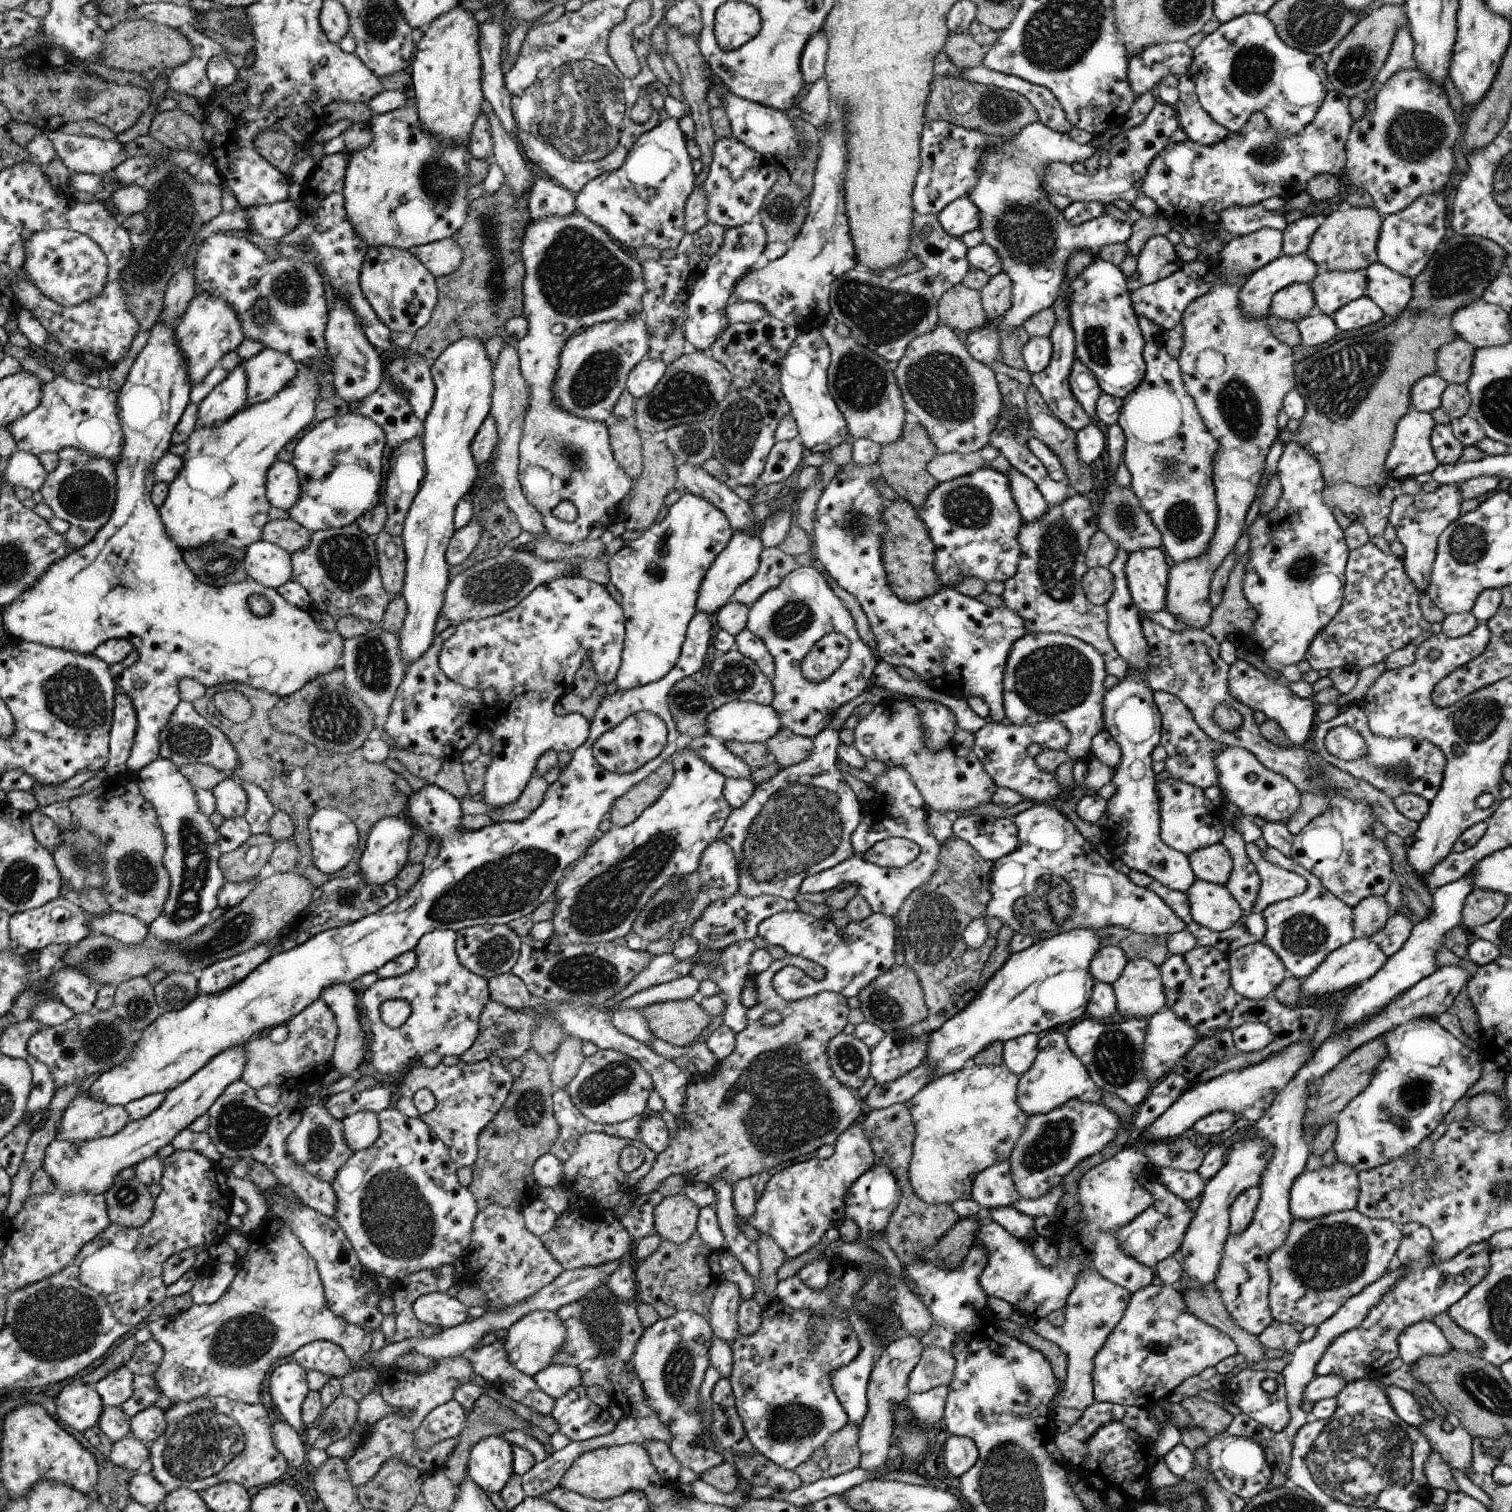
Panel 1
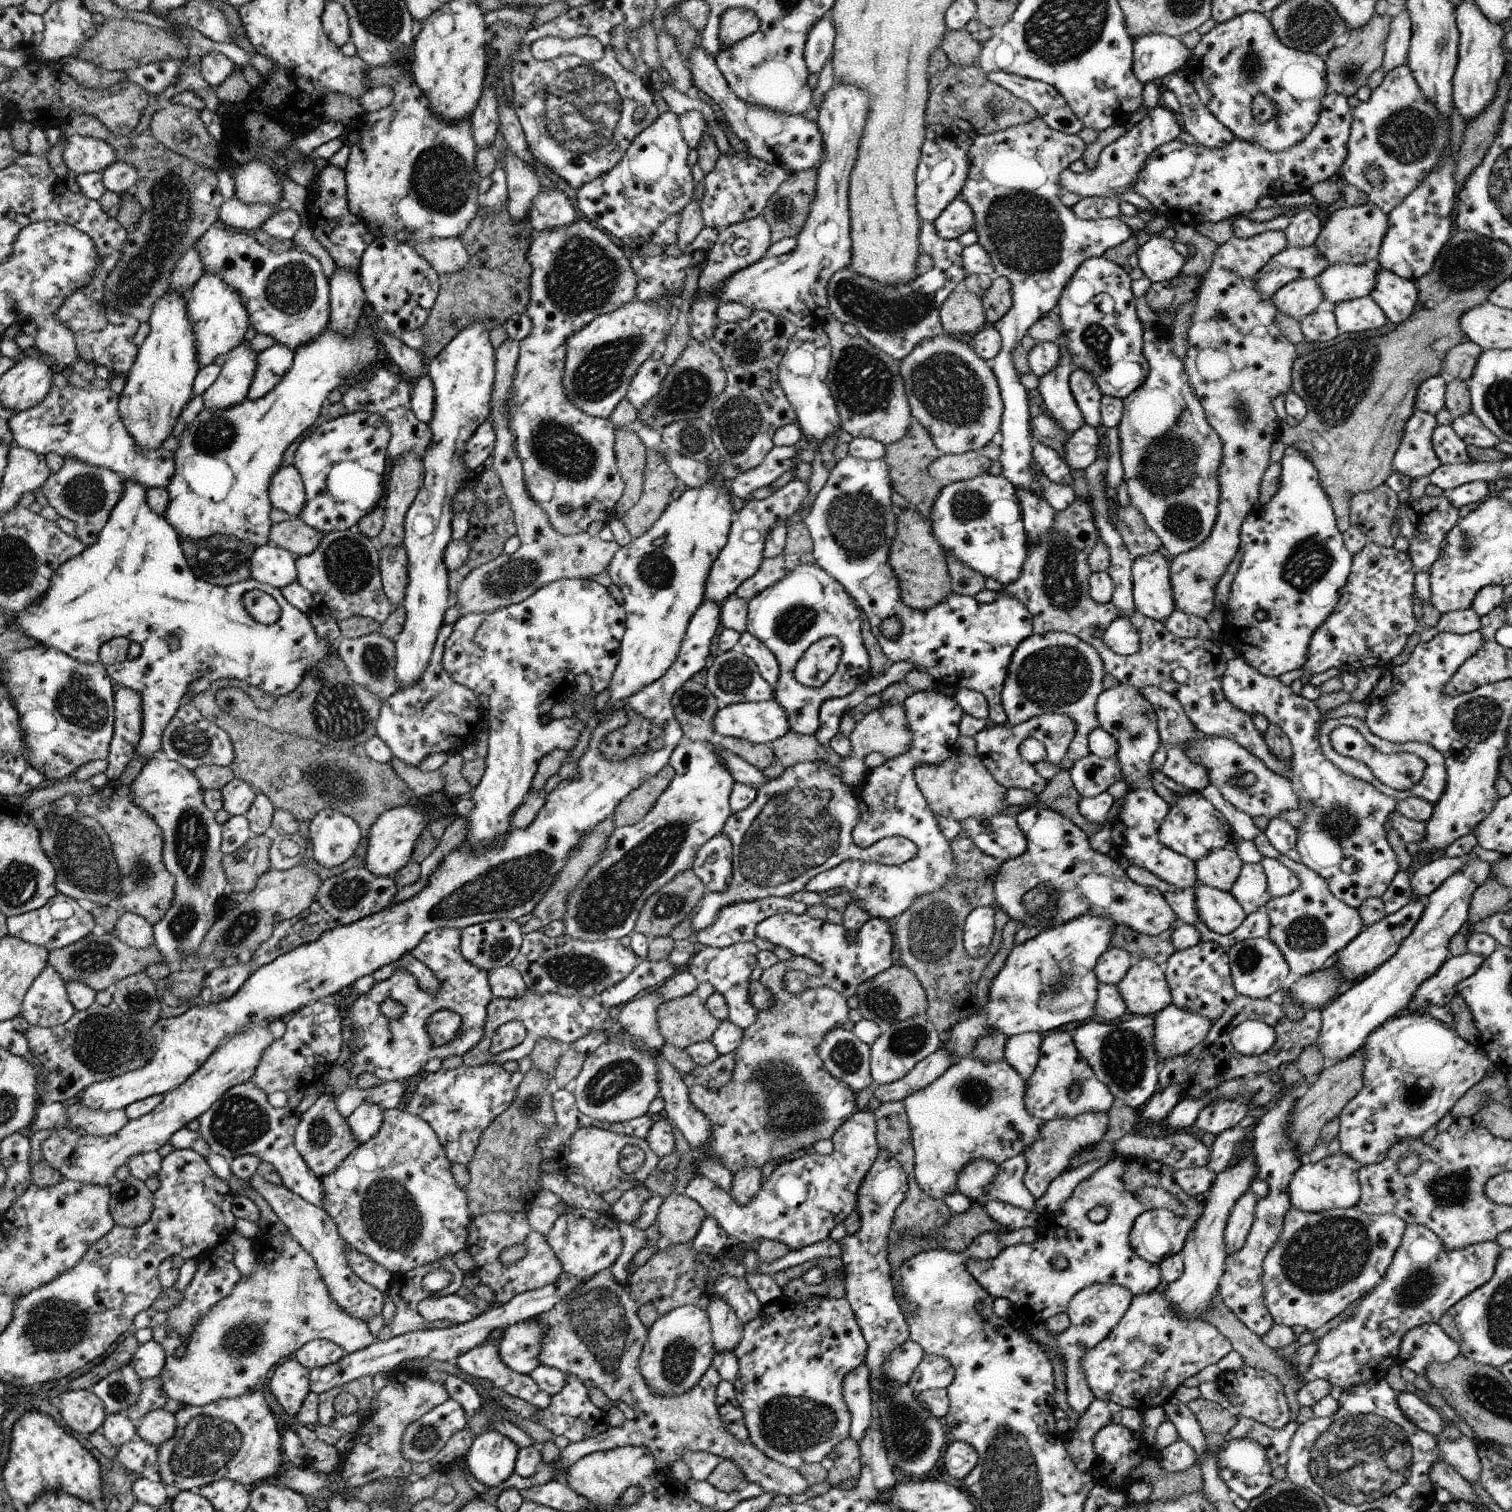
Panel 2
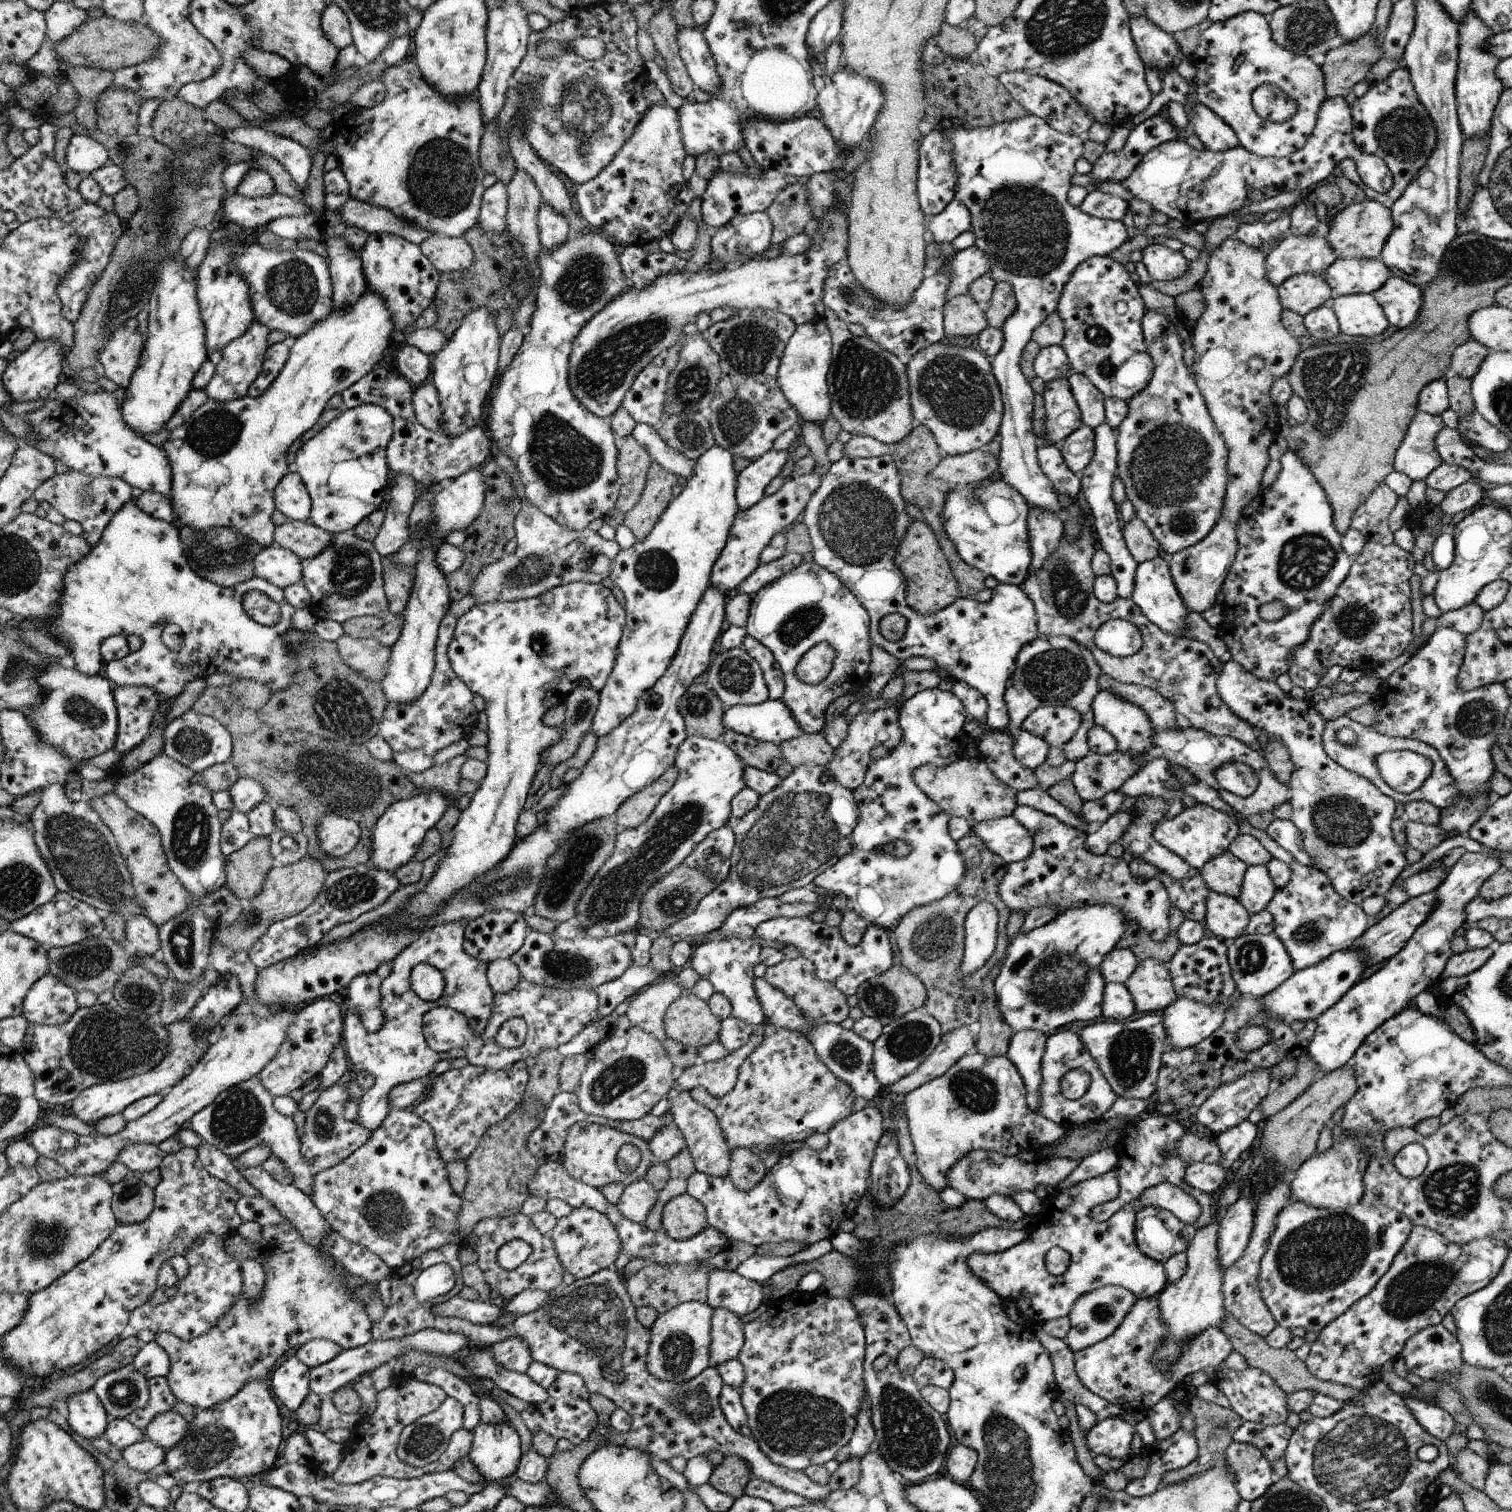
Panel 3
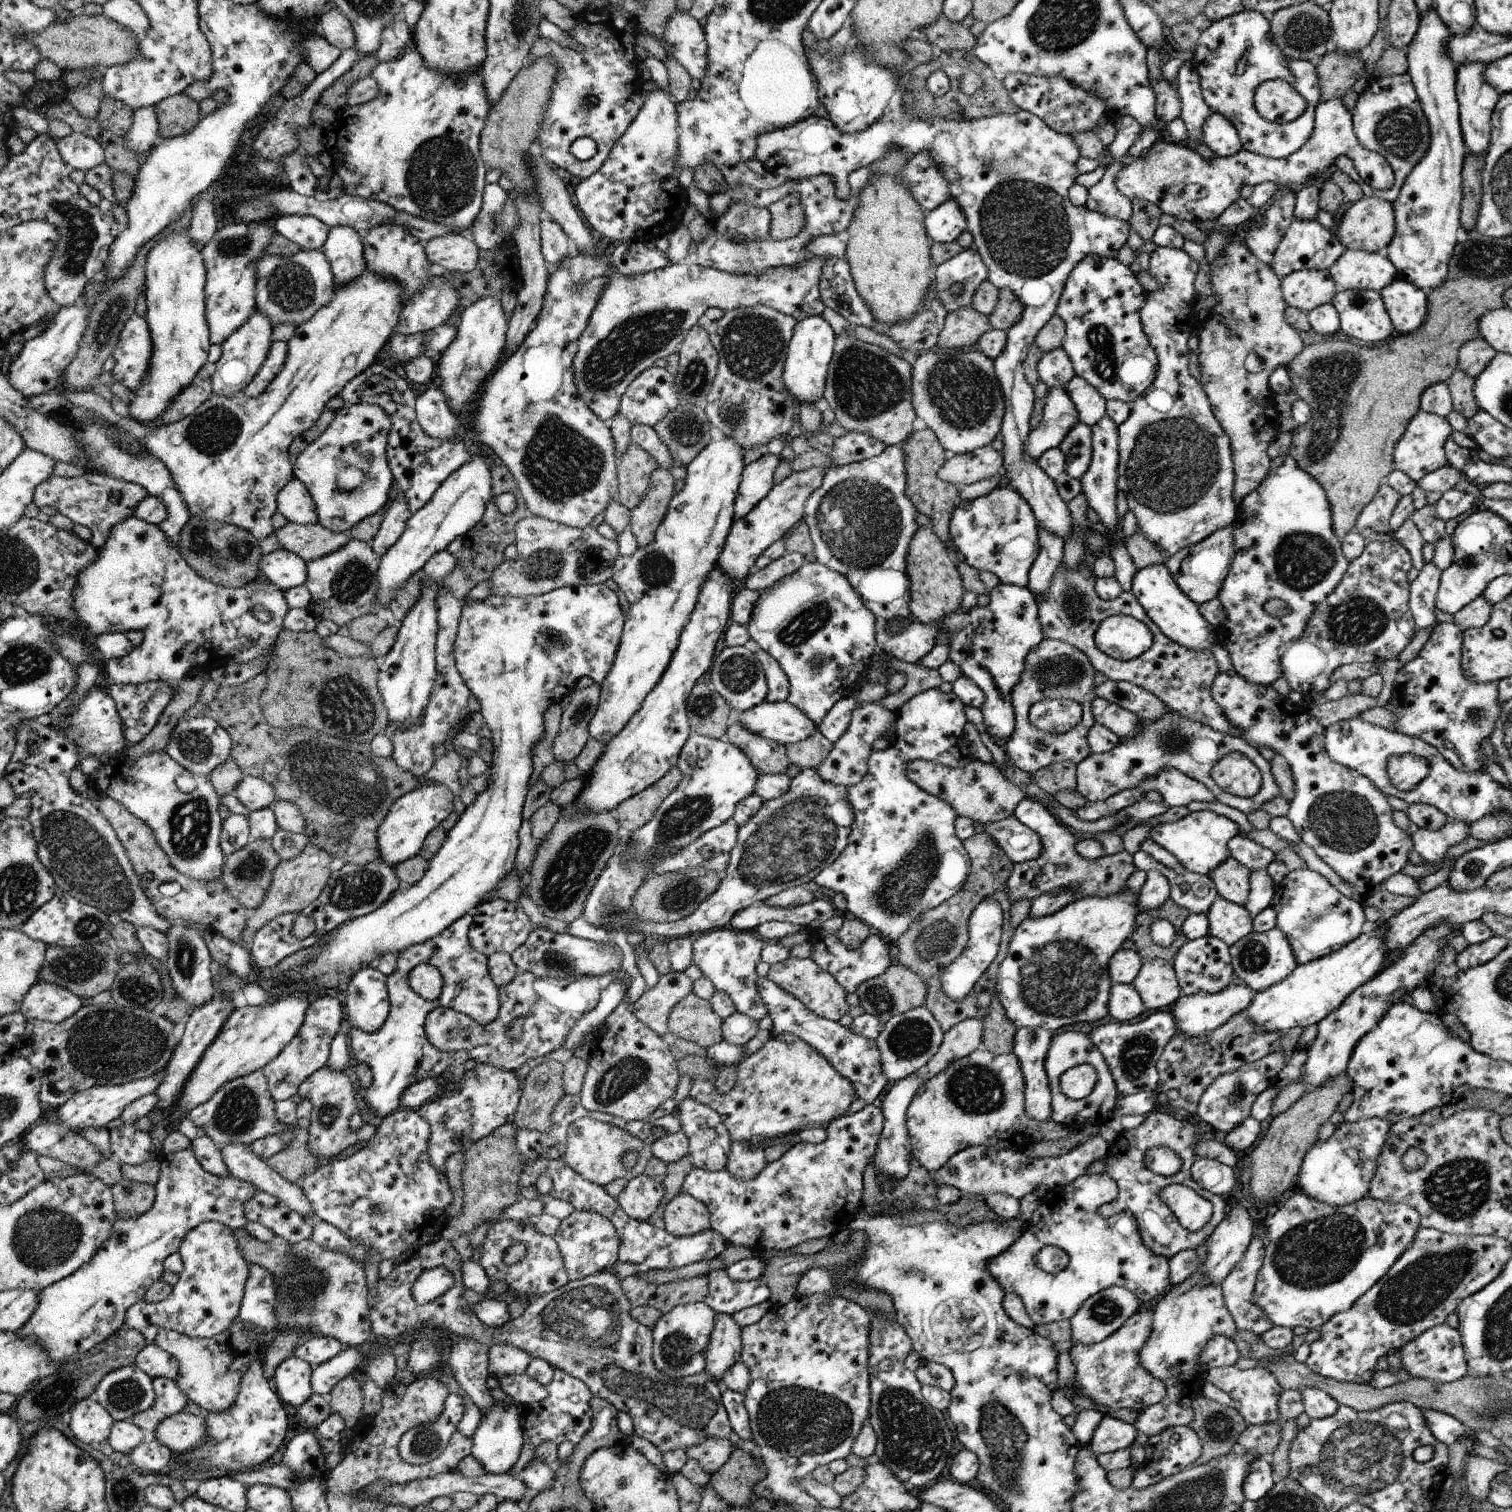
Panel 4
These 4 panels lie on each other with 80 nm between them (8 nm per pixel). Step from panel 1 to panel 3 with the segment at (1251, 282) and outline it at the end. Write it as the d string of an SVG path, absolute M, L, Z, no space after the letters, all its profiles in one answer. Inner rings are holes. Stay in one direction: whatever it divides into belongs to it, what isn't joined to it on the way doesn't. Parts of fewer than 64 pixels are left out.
M1288 234L1266 255L1266 278L1277 288L1294 275L1322 276L1336 259L1324 237Z

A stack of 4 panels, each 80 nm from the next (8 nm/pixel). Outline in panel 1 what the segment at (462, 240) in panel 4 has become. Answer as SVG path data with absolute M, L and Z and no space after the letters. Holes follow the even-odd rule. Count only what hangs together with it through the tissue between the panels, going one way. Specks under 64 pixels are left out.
M452 237L433 243L409 248L433 275L443 277L457 270L461 265L463 254L461 248Z

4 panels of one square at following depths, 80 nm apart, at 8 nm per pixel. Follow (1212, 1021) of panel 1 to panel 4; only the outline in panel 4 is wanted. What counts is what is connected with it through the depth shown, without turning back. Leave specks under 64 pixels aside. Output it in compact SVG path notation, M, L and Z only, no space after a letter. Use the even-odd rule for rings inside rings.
M1210 934L1186 942L1178 949L1173 960L1181 994L1214 994L1224 991L1236 978L1229 947L1223 940Z

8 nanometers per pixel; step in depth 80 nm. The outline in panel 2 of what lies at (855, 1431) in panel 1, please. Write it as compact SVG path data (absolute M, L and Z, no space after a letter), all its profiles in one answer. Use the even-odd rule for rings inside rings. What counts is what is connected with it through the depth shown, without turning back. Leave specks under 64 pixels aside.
M852 1436L841 1440L837 1447L837 1456L833 1459L834 1465L827 1471L827 1479L832 1486L860 1476L860 1451L860 1444Z

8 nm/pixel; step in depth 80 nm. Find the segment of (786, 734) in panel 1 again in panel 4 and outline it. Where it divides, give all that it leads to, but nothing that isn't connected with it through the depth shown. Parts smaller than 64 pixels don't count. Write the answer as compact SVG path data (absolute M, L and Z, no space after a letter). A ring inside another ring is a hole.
M819 730L808 739L783 746L788 750L790 762L801 769L817 768L831 753L833 742L830 742Z

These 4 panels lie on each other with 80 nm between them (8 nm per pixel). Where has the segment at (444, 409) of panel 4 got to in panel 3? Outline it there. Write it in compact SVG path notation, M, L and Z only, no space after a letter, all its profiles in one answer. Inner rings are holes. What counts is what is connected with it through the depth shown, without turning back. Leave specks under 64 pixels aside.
M422 383L414 386L412 402L419 423L431 431L442 432L442 409L436 385L434 383Z

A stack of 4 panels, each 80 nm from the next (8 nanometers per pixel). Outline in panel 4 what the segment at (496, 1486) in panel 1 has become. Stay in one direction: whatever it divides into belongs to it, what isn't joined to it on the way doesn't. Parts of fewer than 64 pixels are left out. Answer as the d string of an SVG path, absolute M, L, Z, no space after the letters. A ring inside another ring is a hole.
M495 1400L495 1405L486 1414L483 1414L476 1432L471 1436L473 1440L471 1455L491 1475L503 1475L512 1471L513 1466L521 1456L521 1450L525 1444L525 1433L524 1429L520 1428L521 1420L518 1420L516 1408L514 1406L502 1408L502 1403L506 1402Z

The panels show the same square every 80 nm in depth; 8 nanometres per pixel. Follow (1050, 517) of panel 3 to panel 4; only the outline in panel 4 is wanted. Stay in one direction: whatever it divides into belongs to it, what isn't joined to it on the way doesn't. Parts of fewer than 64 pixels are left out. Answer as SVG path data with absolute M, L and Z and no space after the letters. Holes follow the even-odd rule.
M1042 525L1037 526L1039 553L1029 570L1028 588L1035 598L1045 595L1053 580L1054 571L1063 560L1063 540L1051 535Z

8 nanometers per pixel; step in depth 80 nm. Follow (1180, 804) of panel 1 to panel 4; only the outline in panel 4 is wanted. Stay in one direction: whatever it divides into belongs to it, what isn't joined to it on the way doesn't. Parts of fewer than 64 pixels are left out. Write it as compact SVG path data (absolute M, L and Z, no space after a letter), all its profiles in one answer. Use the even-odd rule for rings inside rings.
M1201 810L1186 812L1176 822L1159 823L1149 830L1149 836L1176 856L1187 871L1208 875L1218 863L1231 856L1227 844L1239 832L1238 825L1226 816Z

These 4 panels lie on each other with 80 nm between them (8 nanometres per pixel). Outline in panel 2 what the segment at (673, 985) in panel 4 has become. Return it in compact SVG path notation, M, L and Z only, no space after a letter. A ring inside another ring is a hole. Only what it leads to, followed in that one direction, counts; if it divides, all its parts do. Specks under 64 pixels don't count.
M656 989L641 993L621 1007L617 1026L660 1051L666 1043L657 1027L657 1008L664 1002Z

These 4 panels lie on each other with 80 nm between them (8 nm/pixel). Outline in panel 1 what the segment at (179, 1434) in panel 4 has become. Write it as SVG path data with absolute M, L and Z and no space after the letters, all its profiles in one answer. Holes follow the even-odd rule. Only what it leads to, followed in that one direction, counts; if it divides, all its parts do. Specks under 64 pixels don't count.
M156 1406L145 1408L129 1419L131 1435L150 1446L162 1436L167 1422L165 1414Z

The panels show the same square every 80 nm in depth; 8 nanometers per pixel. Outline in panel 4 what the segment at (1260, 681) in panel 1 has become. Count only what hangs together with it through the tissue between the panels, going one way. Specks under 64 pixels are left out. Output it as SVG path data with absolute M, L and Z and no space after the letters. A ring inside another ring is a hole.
M1235 670L1219 672L1211 686L1213 699L1224 711L1229 723L1242 734L1242 738L1259 746L1270 746L1282 754L1290 764L1296 779L1295 796L1292 797L1287 817L1294 825L1300 838L1352 889L1359 892L1362 900L1384 889L1387 878L1400 872L1409 862L1408 854L1413 850L1411 829L1402 830L1393 821L1393 808L1386 795L1369 779L1358 771L1334 762L1325 749L1325 726L1310 714L1309 705L1303 708L1291 706L1287 697L1278 693L1272 685L1262 686L1243 679Z

